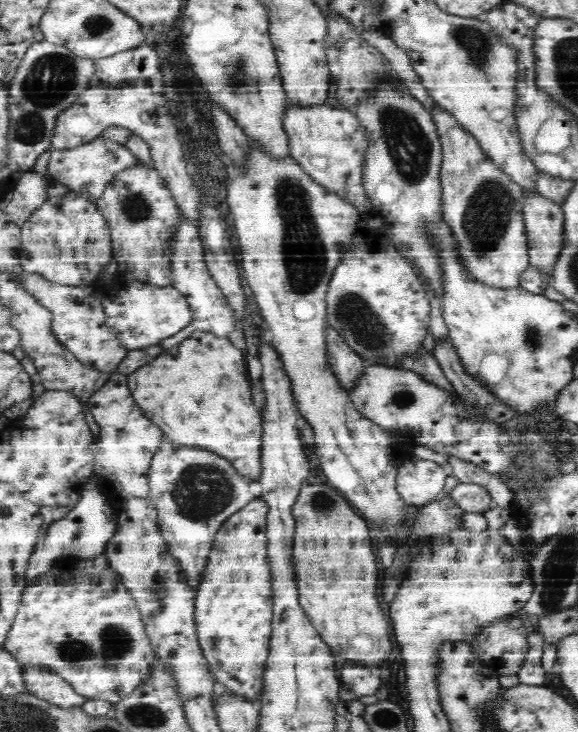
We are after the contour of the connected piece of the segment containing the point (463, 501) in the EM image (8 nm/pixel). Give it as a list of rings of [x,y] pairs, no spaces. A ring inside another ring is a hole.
[[[459,482],[451,490],[451,495],[466,513],[483,513],[498,507],[493,501],[491,492],[475,482]]]

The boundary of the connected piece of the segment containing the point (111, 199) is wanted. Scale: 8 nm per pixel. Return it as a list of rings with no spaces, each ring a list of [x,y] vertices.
[[[149,165],[125,170],[98,197],[97,205],[109,220],[113,258],[118,262],[118,272],[132,278],[132,282],[141,281],[156,286],[172,284],[175,277],[171,267],[171,246],[184,217],[160,173]]]

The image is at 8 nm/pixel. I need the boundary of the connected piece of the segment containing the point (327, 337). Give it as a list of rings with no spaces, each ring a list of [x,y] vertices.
[[[326,324],[323,330],[326,357],[328,357],[330,368],[334,371],[340,386],[348,390],[352,386],[352,382],[356,380],[358,372],[362,370],[364,362],[344,342],[344,339],[342,339],[334,328]]]

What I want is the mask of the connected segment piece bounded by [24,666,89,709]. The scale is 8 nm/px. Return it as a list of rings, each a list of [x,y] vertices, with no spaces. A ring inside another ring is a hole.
[[[25,668],[24,678],[27,690],[34,697],[48,701],[54,706],[64,709],[81,707],[88,697],[78,694],[74,687],[60,675],[42,669]]]

